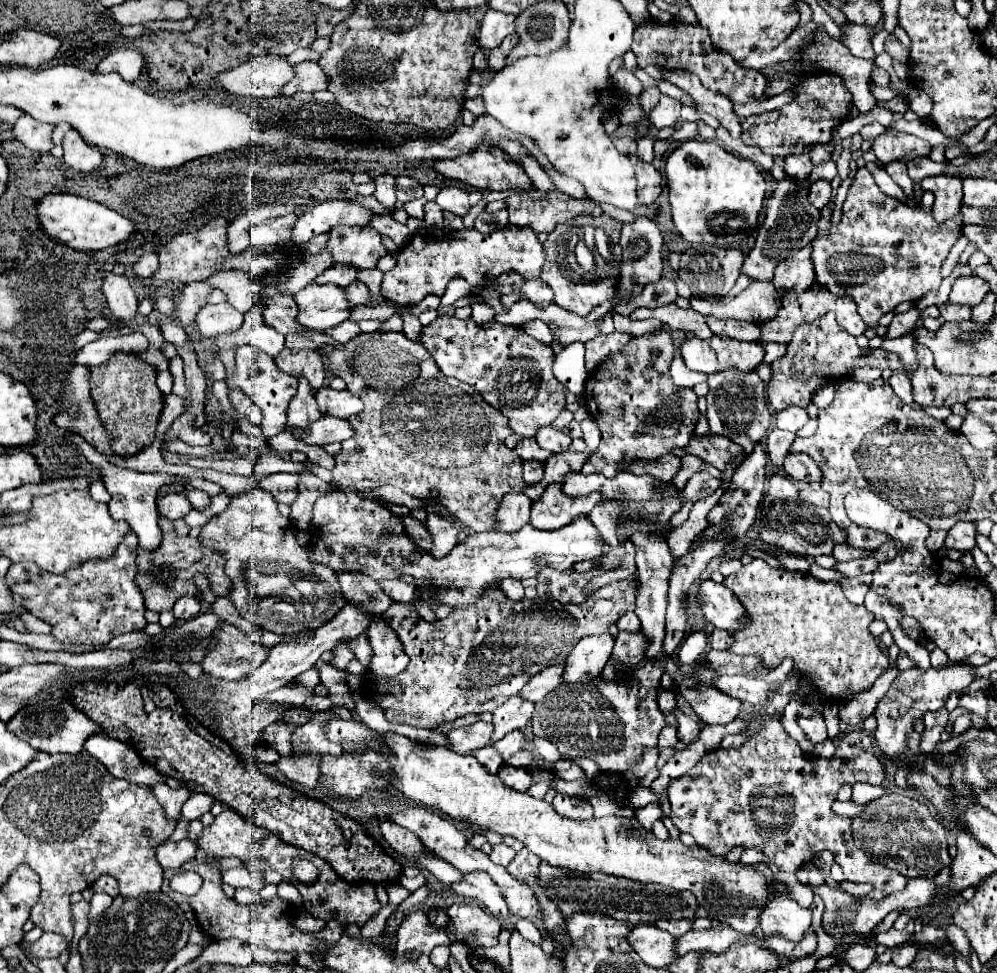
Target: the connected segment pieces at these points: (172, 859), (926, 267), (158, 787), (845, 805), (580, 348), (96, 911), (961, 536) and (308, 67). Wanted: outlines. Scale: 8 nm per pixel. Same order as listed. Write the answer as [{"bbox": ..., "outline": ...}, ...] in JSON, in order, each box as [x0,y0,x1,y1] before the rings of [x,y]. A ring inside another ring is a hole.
[{"bbox":[156,840,196,868],"outline":[[[180,840],[180,842],[164,842],[156,848],[156,858],[162,868],[180,868],[184,862],[192,860],[196,856],[196,842],[192,840]]]},{"bbox":[812,168,962,328],"outline":[[[858,168],[840,224],[818,232],[812,242],[812,262],[816,280],[834,294],[850,294],[866,326],[876,328],[888,310],[902,302],[920,300],[932,288],[938,290],[942,282],[940,266],[960,236],[962,216],[958,214],[958,218],[938,224],[932,218],[932,192],[924,192],[917,206],[908,208],[900,200],[886,196],[872,178],[864,176],[870,176],[870,172]],[[830,260],[850,268],[830,268]]]},{"bbox":[152,782,190,818],"outline":[[[158,782],[152,786],[152,792],[154,796],[158,798],[160,804],[164,804],[164,810],[168,814],[168,818],[180,818],[180,808],[182,804],[188,800],[190,796],[190,790],[188,788],[178,788],[178,790],[172,790],[166,782]]]},{"bbox":[832,800,866,818],"outline":[[[836,800],[834,806],[832,806],[832,810],[836,810],[836,814],[848,816],[848,818],[860,814],[864,808],[866,808],[866,806],[858,806],[858,804],[854,804],[854,802],[838,802],[838,800]]]},{"bbox":[554,342,588,394],"outline":[[[574,342],[554,358],[554,374],[574,394],[584,390],[588,372],[584,368],[584,344]]]},{"bbox":[88,894,112,922],"outline":[[[94,894],[90,900],[90,914],[88,914],[88,922],[94,922],[108,906],[112,904],[112,896],[106,894]]]},{"bbox":[944,522,978,550],"outline":[[[958,522],[956,526],[950,528],[944,546],[956,550],[972,550],[976,546],[976,534],[978,530],[974,522]]]},{"bbox":[282,62,328,96],"outline":[[[300,62],[296,64],[294,72],[296,76],[282,89],[282,93],[286,96],[292,96],[296,92],[318,92],[326,90],[328,86],[324,72],[316,62]]]}]

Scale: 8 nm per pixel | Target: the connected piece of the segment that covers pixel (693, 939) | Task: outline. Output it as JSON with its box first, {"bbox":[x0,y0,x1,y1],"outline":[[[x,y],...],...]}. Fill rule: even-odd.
{"bbox":[674,924,750,956],"outline":[[[727,924],[720,925],[714,930],[690,930],[682,938],[676,940],[674,950],[678,956],[684,956],[688,952],[720,952],[730,946],[730,942],[742,942],[750,936],[740,936],[736,930],[732,930]]]}

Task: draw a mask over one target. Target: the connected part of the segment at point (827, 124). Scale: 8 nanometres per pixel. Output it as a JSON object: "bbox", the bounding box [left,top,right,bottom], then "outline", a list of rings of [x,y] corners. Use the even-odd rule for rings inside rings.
{"bbox":[742,52,852,158],"outline":[[[796,52],[796,56],[792,58],[794,68],[802,68],[796,72],[798,82],[794,82],[794,88],[790,88],[796,98],[774,112],[756,114],[742,120],[742,140],[750,146],[762,148],[762,152],[772,156],[786,158],[790,154],[804,154],[804,148],[808,144],[830,142],[832,130],[850,116],[852,94],[846,88],[844,80],[832,72],[818,70],[814,62],[802,62],[802,54],[804,52]]]}

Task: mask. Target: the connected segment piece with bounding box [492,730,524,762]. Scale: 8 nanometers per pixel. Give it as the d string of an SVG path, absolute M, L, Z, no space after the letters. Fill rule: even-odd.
M516 730L512 734L506 734L502 740L494 742L492 746L498 750L498 754L502 756L502 760L508 762L518 750L522 750L522 744L524 744L524 734L520 730Z

